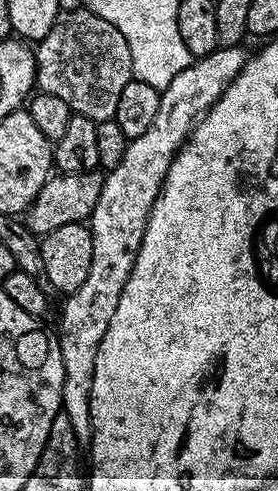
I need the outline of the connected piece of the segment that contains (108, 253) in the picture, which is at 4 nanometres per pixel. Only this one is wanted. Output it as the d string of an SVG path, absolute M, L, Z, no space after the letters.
M224 45L212 50L207 57L200 57L191 60L188 67L184 67L184 71L180 71L180 75L176 75L176 79L172 79L172 83L168 83L168 87L160 92L160 107L156 110L156 115L152 118L151 125L148 126L148 131L144 131L144 135L133 138L127 144L124 151L124 159L120 159L120 163L115 169L109 170L105 174L102 190L100 191L100 199L96 203L96 207L92 211L92 215L88 219L88 228L92 235L92 267L88 267L88 279L84 279L84 283L80 283L78 290L69 294L65 298L66 301L62 305L62 322L59 323L58 329L56 328L56 336L58 339L58 346L60 347L60 355L64 359L64 391L62 392L62 412L68 415L68 420L72 422L72 431L76 431L76 439L80 443L86 443L90 440L90 424L92 423L92 415L90 414L90 396L92 395L92 375L96 371L96 351L100 347L100 339L104 339L104 335L108 331L108 323L112 319L112 315L116 315L116 303L120 303L120 295L124 291L124 283L128 283L128 275L132 275L132 267L136 263L136 255L140 251L140 243L144 239L144 231L148 227L148 219L152 207L158 198L158 192L162 189L164 179L170 170L170 164L174 161L174 156L178 154L179 149L185 143L187 137L194 130L195 125L198 124L203 113L207 113L215 103L224 95L224 91L232 83L232 79L236 79L236 75L246 66L248 60L248 53L245 53L245 48L242 45Z

